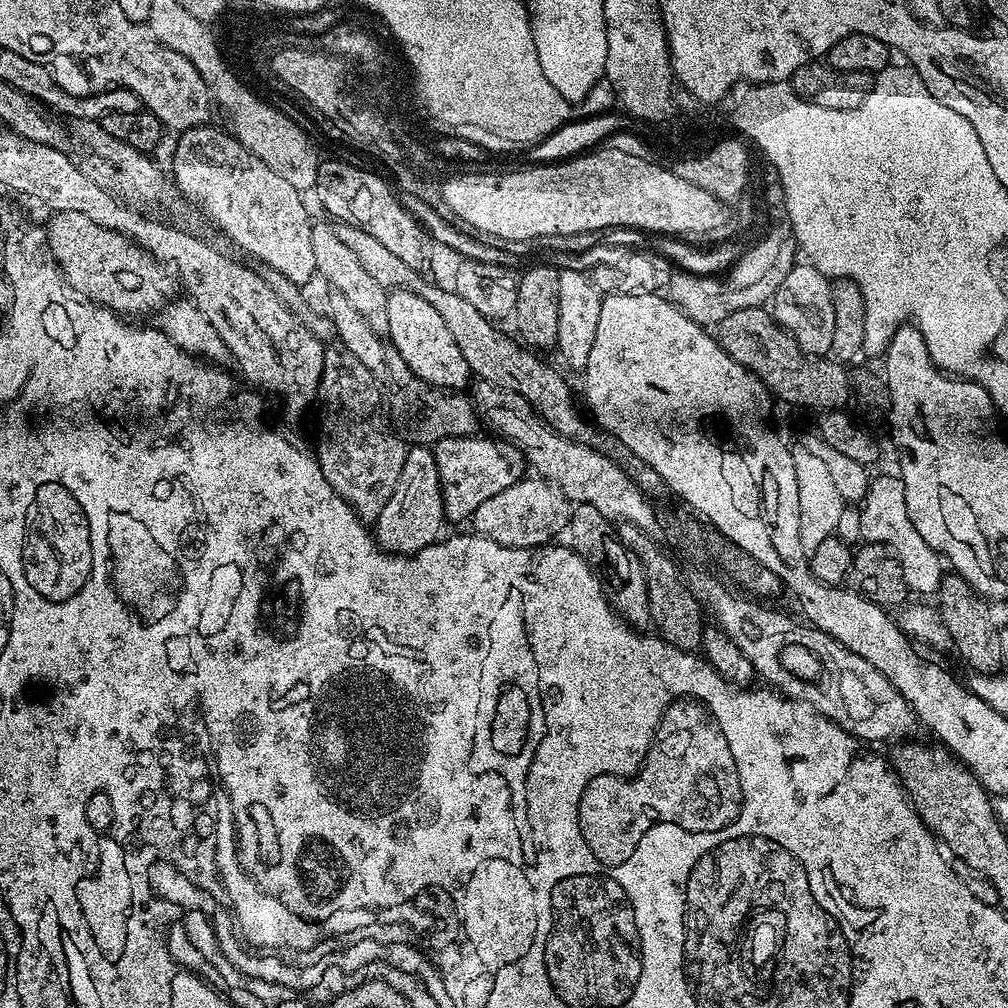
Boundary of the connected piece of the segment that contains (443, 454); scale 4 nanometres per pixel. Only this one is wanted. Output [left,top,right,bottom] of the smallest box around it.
[432,434,522,520]

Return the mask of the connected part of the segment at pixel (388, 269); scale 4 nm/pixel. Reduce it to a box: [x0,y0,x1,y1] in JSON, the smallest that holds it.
[335,223,605,446]

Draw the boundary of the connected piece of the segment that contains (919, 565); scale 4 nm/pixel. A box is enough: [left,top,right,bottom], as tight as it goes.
[859,475,946,593]

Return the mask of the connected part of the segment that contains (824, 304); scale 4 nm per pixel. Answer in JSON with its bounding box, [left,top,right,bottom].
[771,262,834,358]

